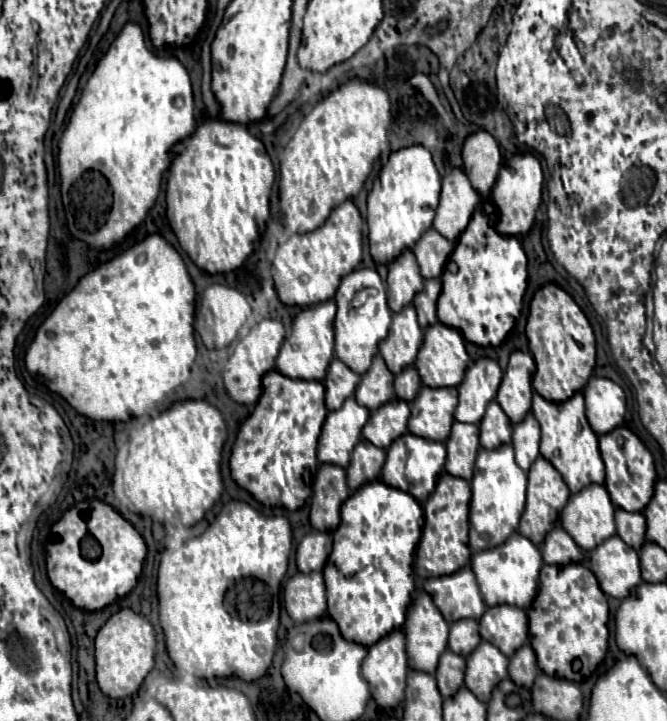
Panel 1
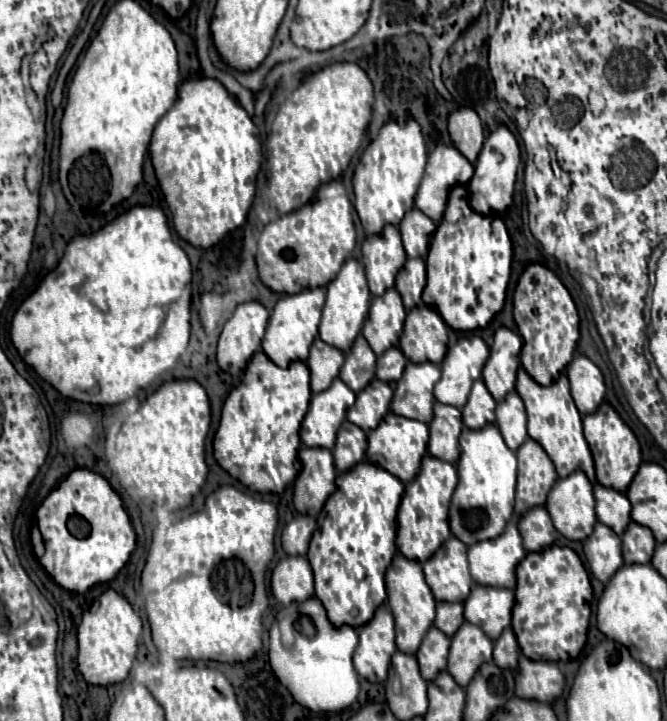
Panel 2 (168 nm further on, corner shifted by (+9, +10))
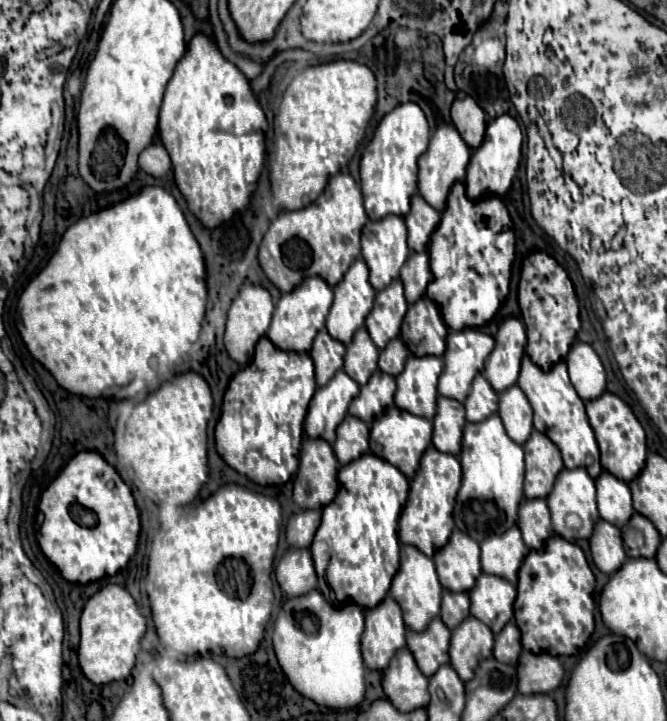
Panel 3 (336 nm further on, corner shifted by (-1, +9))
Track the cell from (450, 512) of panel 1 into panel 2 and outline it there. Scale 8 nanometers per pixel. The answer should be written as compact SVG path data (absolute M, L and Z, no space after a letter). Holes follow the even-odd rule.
M424 455L416 479L406 483L406 491L396 519L396 547L404 557L422 563L426 561L426 557L430 557L430 553L434 553L434 549L438 549L438 545L442 545L442 541L446 541L446 537L450 537L448 507L456 483L458 473L452 463Z

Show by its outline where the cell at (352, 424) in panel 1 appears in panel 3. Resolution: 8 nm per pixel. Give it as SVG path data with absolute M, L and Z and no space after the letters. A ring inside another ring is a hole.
M338 370L324 388L316 390L308 408L304 432L310 438L324 438L332 444L336 440L336 426L344 420L348 406L358 392L360 386L344 370Z

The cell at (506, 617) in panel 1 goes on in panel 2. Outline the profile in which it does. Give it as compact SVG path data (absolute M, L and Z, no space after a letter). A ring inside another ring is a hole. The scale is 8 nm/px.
M474 585L464 601L464 617L472 625L478 625L492 641L510 625L510 613L514 607L514 593L500 587Z

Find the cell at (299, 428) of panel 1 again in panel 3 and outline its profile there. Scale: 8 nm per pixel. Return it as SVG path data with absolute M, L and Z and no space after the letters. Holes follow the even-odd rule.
M266 336L260 338L260 342L256 344L254 360L242 372L234 374L224 394L222 418L216 426L216 450L222 456L222 460L236 472L244 474L246 478L262 486L288 482L296 474L298 452L304 432L304 418L308 414L308 402L312 400L314 392L316 392L316 378L308 354L284 352L276 348Z

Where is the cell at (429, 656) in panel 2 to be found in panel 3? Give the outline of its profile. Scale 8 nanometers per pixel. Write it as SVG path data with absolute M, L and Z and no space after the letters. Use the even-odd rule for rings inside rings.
M434 618L424 630L424 634L416 634L408 630L406 642L408 648L412 650L416 664L420 666L424 676L432 676L440 666L448 664L448 646L450 646L450 636L452 632L440 622L440 618Z

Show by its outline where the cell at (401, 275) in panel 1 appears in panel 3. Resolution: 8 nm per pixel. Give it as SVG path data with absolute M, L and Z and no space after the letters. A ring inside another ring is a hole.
M386 216L378 222L368 222L362 230L362 256L370 268L370 284L374 290L384 290L392 278L400 276L400 266L408 258L406 246L406 224L400 216Z

